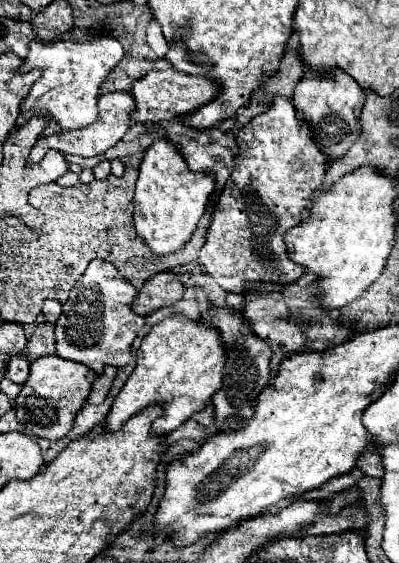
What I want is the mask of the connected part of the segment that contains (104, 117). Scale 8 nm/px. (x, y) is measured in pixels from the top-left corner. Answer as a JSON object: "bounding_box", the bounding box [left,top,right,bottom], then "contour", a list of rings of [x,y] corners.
{"bounding_box":[29,91,135,163],"contour":[[[119,91],[119,93],[107,93],[107,95],[101,95],[99,97],[99,119],[95,123],[91,123],[89,127],[81,127],[77,131],[65,131],[65,133],[59,133],[59,135],[53,135],[53,137],[41,137],[35,147],[31,149],[29,153],[29,163],[37,163],[43,159],[43,155],[49,151],[49,149],[59,149],[61,153],[69,153],[69,155],[79,155],[79,157],[95,157],[95,155],[101,155],[105,153],[107,149],[111,149],[129,129],[131,125],[131,113],[133,113],[133,107],[135,107],[135,101],[129,93],[125,91]]]}

